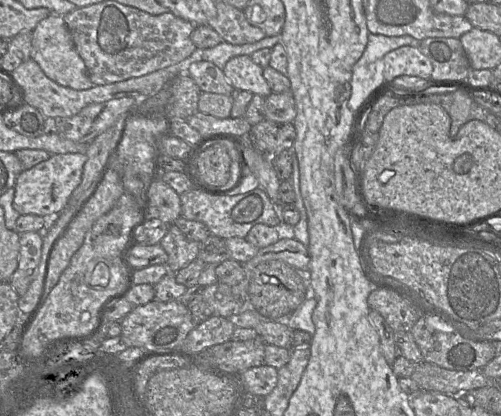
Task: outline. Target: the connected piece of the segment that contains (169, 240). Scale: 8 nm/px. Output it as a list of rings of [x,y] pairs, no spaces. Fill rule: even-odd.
[[[174,224],[169,226],[160,245],[167,253],[166,266],[172,274],[193,262],[200,249],[200,243],[187,239]]]

